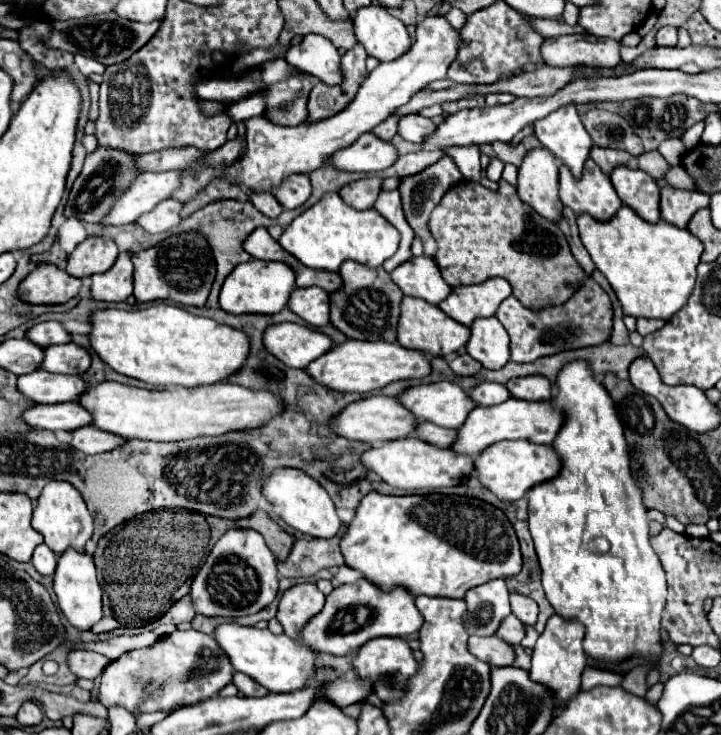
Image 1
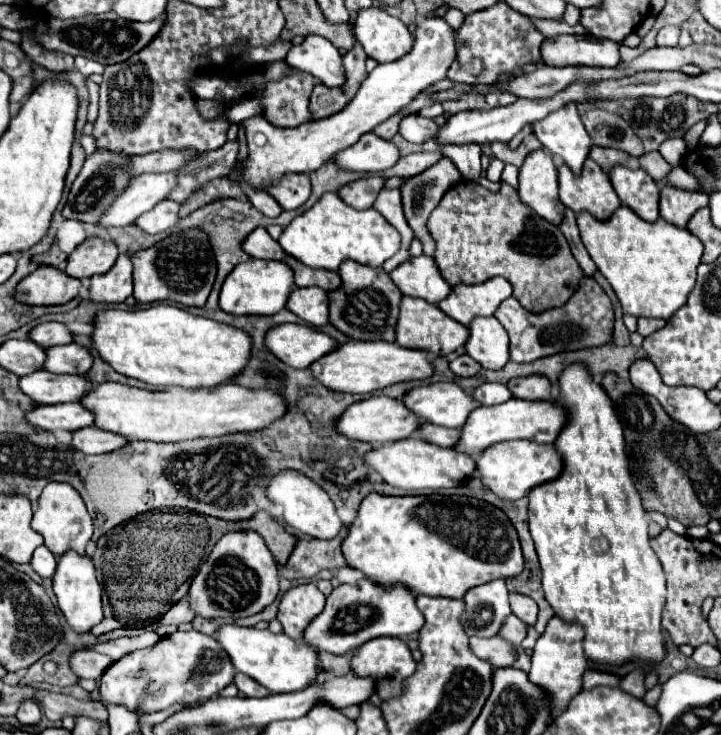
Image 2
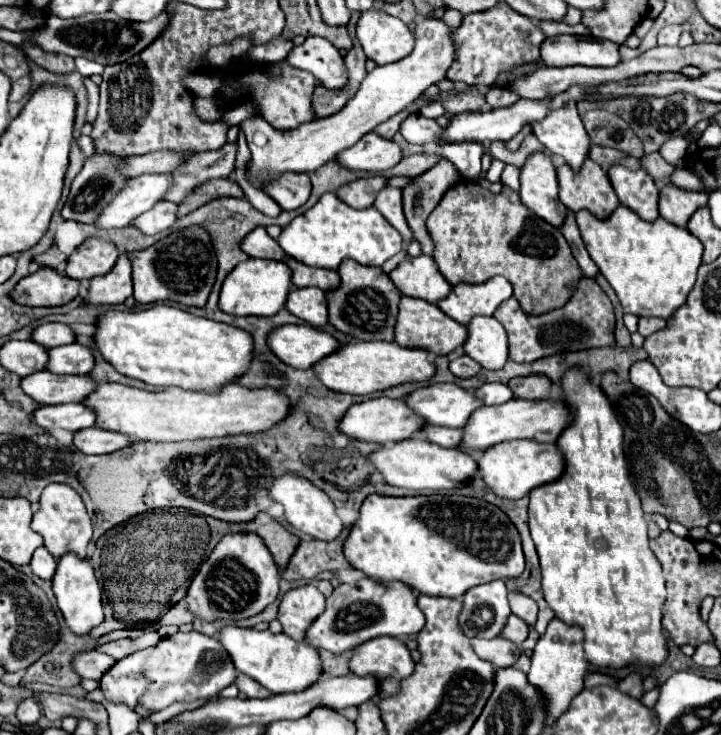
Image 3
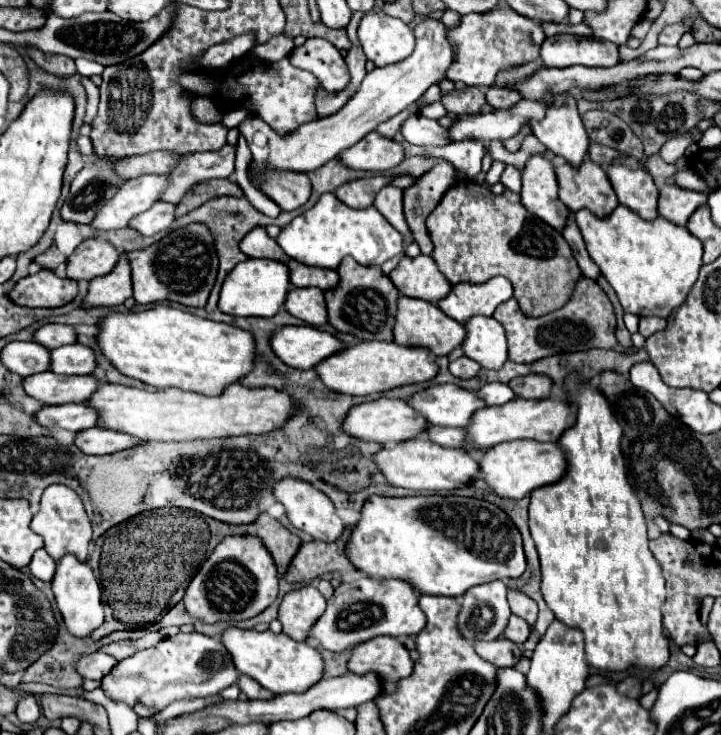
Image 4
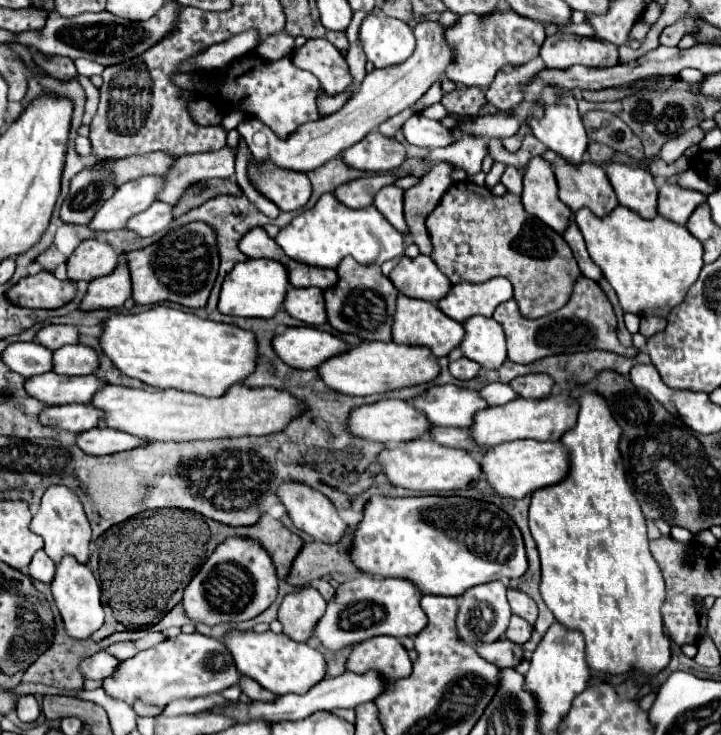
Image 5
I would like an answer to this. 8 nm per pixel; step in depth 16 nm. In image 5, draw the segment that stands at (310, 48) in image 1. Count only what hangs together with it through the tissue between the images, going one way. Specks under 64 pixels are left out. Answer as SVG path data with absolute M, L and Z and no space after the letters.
M324 38L308 40L302 48L296 50L292 62L302 70L312 72L320 80L328 96L348 92L352 84L352 74L344 56L332 42Z

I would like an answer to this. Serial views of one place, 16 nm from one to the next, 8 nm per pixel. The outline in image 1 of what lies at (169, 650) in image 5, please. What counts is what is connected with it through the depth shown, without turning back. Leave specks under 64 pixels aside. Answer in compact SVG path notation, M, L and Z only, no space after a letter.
M176 630L170 636L160 638L154 646L136 652L126 652L114 660L104 672L100 682L100 704L124 706L134 714L168 710L174 704L196 704L216 696L226 684L232 682L234 668L228 664L228 656L216 644L214 636L198 630Z

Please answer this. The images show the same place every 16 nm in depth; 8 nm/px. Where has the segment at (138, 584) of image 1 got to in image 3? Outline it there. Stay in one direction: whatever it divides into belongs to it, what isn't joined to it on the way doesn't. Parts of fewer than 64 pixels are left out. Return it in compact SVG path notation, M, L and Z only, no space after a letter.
M150 510L110 528L98 538L96 550L90 558L102 586L102 604L106 614L100 628L92 632L92 638L100 638L112 630L138 628L158 622L176 602L184 598L192 576L210 556L220 538L232 532L260 534L278 568L288 564L292 552L296 552L296 544L300 544L300 538L290 534L266 512L260 512L256 520L246 524L228 524L188 510Z

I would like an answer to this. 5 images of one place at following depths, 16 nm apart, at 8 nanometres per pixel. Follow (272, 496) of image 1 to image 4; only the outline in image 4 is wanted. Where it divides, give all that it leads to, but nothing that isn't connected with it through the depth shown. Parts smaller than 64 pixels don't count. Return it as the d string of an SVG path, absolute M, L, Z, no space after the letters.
M280 480L274 488L274 496L278 502L284 504L286 508L286 516L290 518L290 522L310 534L314 540L320 540L320 542L336 542L342 532L344 532L344 522L340 520L340 516L336 514L336 508L334 504L330 502L330 498L326 494L322 494L320 490L316 490L314 486L310 486L308 482L304 480Z

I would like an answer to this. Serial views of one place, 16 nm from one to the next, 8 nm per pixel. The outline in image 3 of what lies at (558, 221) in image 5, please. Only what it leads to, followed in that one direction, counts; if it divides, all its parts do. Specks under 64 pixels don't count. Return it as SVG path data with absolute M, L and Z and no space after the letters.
M546 152L532 154L520 170L520 198L530 212L562 228L568 208L558 198L558 178L552 158Z

